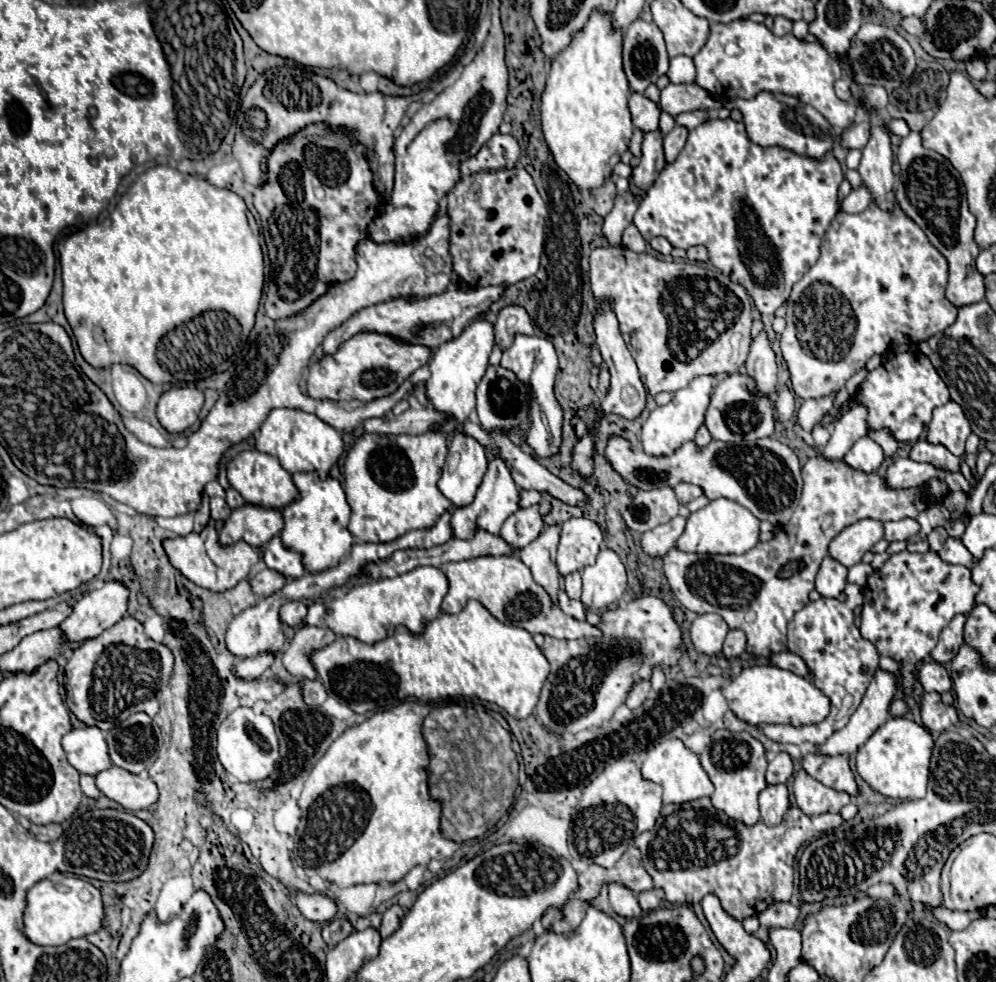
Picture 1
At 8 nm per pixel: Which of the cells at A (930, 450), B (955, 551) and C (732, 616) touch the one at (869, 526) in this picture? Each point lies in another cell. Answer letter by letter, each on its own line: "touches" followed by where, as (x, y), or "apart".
A: apart
B: apart
C: touches (848, 526)

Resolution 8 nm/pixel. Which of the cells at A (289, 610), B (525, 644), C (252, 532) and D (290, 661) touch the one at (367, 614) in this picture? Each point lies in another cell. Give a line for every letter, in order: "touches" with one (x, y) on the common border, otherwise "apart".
A: touches (306, 612)
B: touches (391, 634)
C: apart
D: touches (322, 627)

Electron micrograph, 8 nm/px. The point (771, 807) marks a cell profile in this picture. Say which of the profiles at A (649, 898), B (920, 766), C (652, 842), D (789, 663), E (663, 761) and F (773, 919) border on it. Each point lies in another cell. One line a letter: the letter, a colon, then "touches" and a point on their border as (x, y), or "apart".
A: apart
B: apart
C: touches (776, 824)
D: apart
E: apart
F: apart

